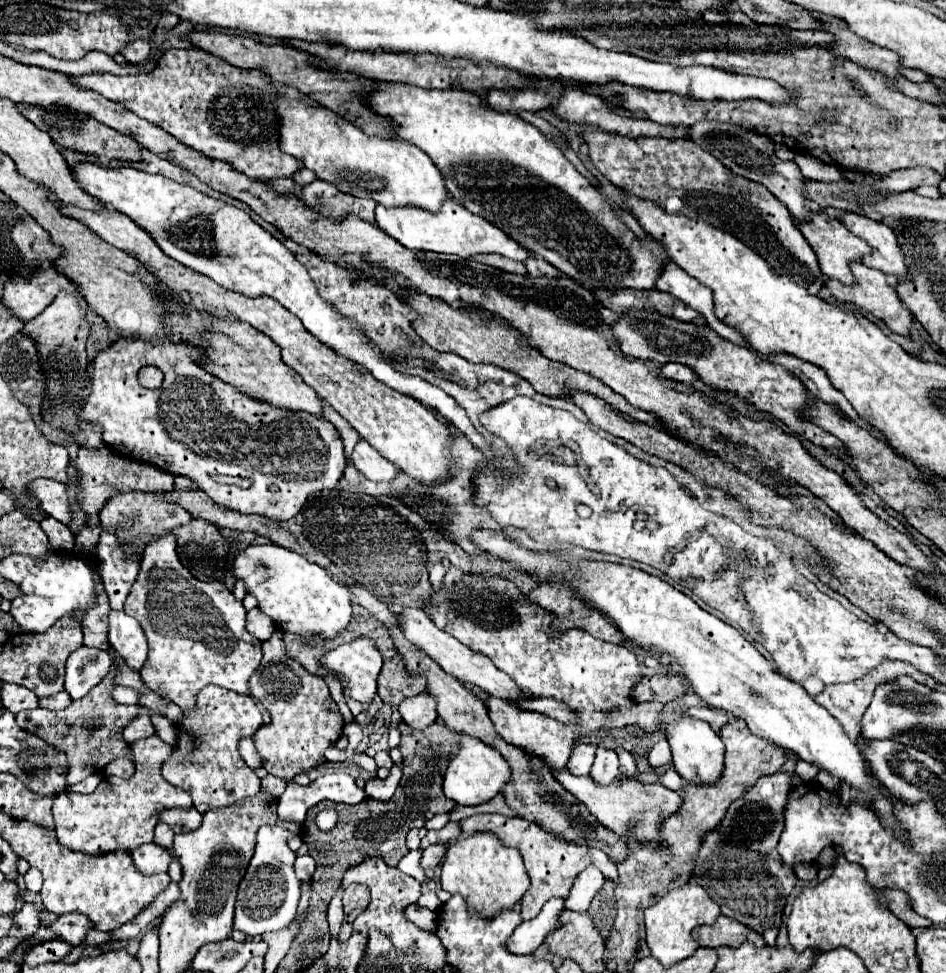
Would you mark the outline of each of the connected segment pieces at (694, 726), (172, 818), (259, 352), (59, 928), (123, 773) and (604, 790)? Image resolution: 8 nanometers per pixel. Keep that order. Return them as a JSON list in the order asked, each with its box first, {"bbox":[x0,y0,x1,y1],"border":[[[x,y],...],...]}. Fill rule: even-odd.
[{"bbox":[663,708,725,784],"border":[[[675,708],[671,712],[671,716],[665,720],[663,732],[665,732],[667,742],[671,746],[673,766],[681,774],[683,780],[689,780],[693,784],[709,784],[721,776],[725,746],[721,742],[721,738],[717,736],[717,732],[713,732],[707,722],[697,720],[693,716],[687,716],[685,710]]]},{"bbox":[159,808,203,832],"border":[[[191,808],[191,810],[165,810],[159,816],[159,820],[169,824],[173,828],[173,832],[191,832],[201,826],[201,818],[203,816],[195,808]]]},{"bbox":[197,318,323,418],"border":[[[213,318],[211,322],[213,322],[213,328],[205,332],[205,336],[209,338],[209,348],[203,350],[197,346],[197,350],[205,356],[203,364],[213,374],[217,374],[227,384],[235,386],[239,392],[253,396],[255,400],[261,400],[269,406],[285,408],[293,412],[309,412],[311,416],[323,418],[321,398],[315,394],[311,386],[303,382],[303,378],[293,368],[289,368],[281,360],[281,348],[277,348],[277,344],[269,340],[269,336],[265,336],[263,332],[257,332],[247,322],[237,322],[237,320],[229,322],[229,320],[217,320],[217,318]]]},{"bbox":[47,914,93,944],"border":[[[63,914],[55,922],[47,924],[47,928],[53,930],[57,936],[61,936],[65,942],[79,944],[83,942],[85,934],[93,928],[93,924],[81,914]]]},{"bbox":[102,758,135,779],"border":[[[117,758],[105,766],[102,771],[106,775],[115,775],[129,779],[135,772],[135,766],[126,758]]]},{"bbox":[541,758,681,844],"border":[[[541,758],[549,770],[553,772],[555,780],[567,790],[571,792],[579,802],[583,802],[589,812],[599,820],[599,824],[603,824],[605,828],[617,832],[619,836],[625,834],[625,828],[629,824],[635,824],[635,836],[637,840],[641,840],[643,844],[659,844],[661,840],[661,834],[659,834],[659,820],[663,816],[669,816],[669,814],[675,814],[681,806],[681,798],[679,798],[679,792],[673,792],[669,788],[665,788],[663,784],[659,782],[641,782],[637,776],[631,776],[631,778],[615,778],[611,784],[603,786],[603,784],[597,784],[593,782],[591,776],[575,776],[571,774],[567,768],[553,768],[545,758]]]}]

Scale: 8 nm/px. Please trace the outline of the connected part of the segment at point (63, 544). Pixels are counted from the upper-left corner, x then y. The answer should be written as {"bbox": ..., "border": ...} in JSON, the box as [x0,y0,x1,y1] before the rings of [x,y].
{"bbox":[41,518,75,554],"border":[[[45,518],[45,520],[41,520],[41,528],[49,536],[49,544],[53,546],[55,552],[69,552],[69,554],[73,552],[75,536],[69,530],[69,526],[65,526],[53,518]]]}

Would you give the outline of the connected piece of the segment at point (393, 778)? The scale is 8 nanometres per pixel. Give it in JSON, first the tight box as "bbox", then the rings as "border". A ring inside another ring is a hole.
{"bbox":[365,764,403,800],"border":[[[393,764],[391,768],[391,774],[389,778],[381,780],[381,778],[371,778],[367,784],[365,784],[365,792],[369,798],[375,798],[375,800],[389,800],[401,780],[401,774],[403,774],[403,764]]]}

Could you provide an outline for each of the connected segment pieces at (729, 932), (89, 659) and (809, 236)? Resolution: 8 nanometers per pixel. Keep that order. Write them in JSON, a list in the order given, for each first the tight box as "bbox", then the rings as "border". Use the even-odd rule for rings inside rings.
[{"bbox":[693,916,765,948],"border":[[[719,916],[717,922],[713,926],[701,926],[693,930],[693,938],[701,944],[701,946],[731,946],[731,948],[739,948],[745,940],[751,940],[757,948],[765,946],[765,940],[759,932],[753,932],[751,928],[747,928],[745,924],[727,918],[727,916]]]},{"bbox":[65,648,111,700],"border":[[[87,648],[75,650],[67,660],[65,670],[65,692],[77,700],[85,696],[93,686],[97,686],[109,672],[111,660],[105,650]]]},{"bbox":[797,212,871,284],"border":[[[815,212],[809,222],[797,224],[797,226],[805,234],[805,240],[809,240],[811,248],[817,252],[817,260],[819,260],[821,272],[827,274],[833,280],[843,282],[843,284],[855,284],[853,272],[851,272],[851,264],[853,262],[861,262],[861,258],[871,252],[869,244],[865,244],[865,240],[853,236],[853,232],[849,232],[843,222],[839,222],[835,218],[829,218],[823,212]]]}]

